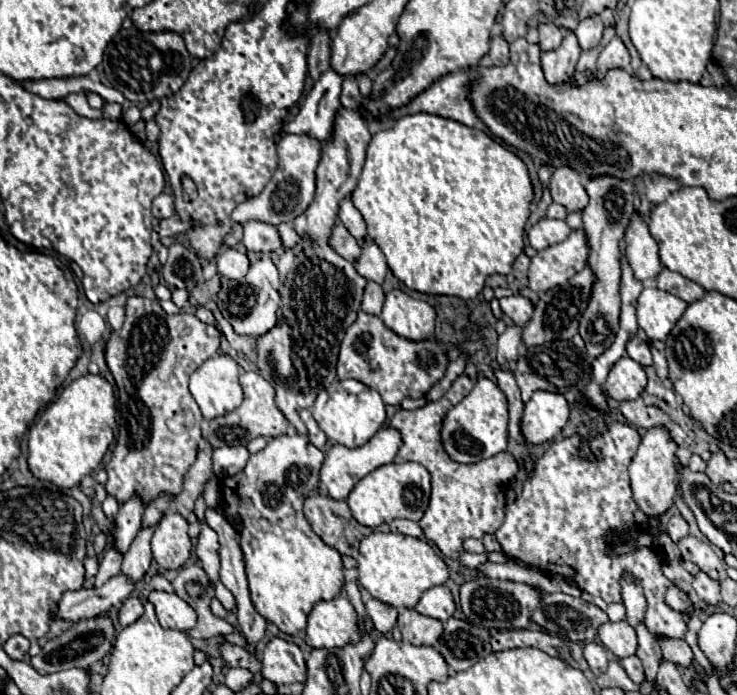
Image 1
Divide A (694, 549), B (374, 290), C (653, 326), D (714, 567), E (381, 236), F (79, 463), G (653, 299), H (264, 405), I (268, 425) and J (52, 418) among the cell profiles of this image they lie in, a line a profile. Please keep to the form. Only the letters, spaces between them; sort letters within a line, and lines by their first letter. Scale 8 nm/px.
A D
B
C G
E
F J
H I

